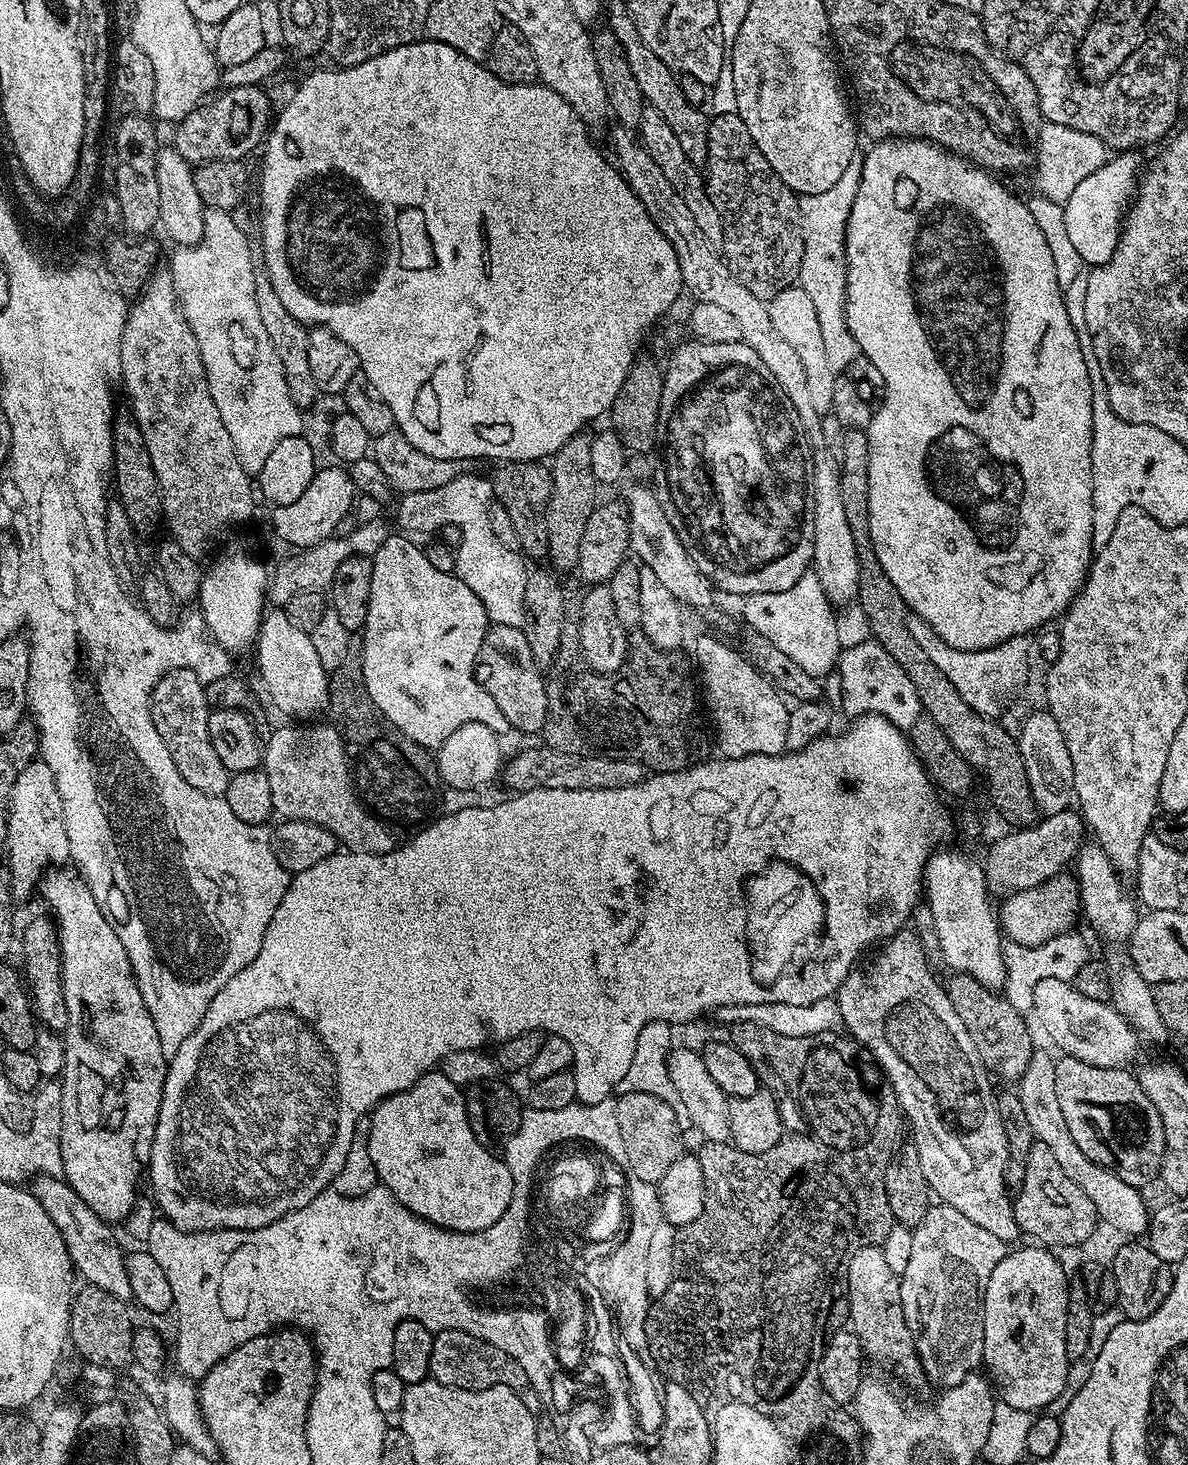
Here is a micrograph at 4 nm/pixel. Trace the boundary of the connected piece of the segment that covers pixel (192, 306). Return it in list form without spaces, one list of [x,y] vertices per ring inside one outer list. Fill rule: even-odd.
[[[205,207],[204,237],[199,244],[177,247],[172,256],[172,264],[176,267],[174,277],[180,309],[192,325],[201,348],[210,394],[230,432],[242,469],[254,478],[266,466],[266,458],[270,458],[274,446],[278,446],[282,438],[299,436],[305,431],[305,413],[294,402],[294,398],[290,398],[290,390],[286,390],[286,374],[282,374],[282,362],[278,362],[278,354],[274,354],[274,346],[262,326],[262,318],[254,302],[257,269],[252,268],[252,248],[232,217],[233,213],[226,209]]]

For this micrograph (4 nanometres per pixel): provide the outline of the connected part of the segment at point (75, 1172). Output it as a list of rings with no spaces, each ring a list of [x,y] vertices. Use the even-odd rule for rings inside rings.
[[[60,866],[45,875],[42,892],[43,888],[60,938],[60,973],[68,1015],[68,1024],[62,1033],[66,1054],[62,1073],[60,1139],[63,1179],[75,1190],[78,1198],[98,1214],[98,1218],[117,1222],[126,1219],[136,1204],[136,1187],[140,1184],[140,1175],[143,1172],[145,1175],[150,1150],[154,1146],[168,1060],[162,1054],[162,1042],[154,1018],[150,1018],[150,1010],[146,1010],[146,1002],[142,1002],[142,990],[136,985],[126,946],[122,946],[122,938],[118,938],[111,920],[98,906],[84,877],[71,867]]]

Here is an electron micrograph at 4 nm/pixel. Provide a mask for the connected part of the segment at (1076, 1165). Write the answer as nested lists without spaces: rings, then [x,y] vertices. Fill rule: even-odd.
[[[1033,1051],[1028,1069],[1020,1075],[1018,1081],[1018,1095],[1026,1110],[1026,1118],[1032,1127],[1032,1133],[1037,1141],[1050,1146],[1058,1166],[1062,1166],[1072,1181],[1079,1186],[1082,1194],[1094,1202],[1094,1210],[1101,1221],[1104,1220],[1116,1232],[1121,1232],[1124,1238],[1140,1238],[1147,1233],[1150,1219],[1150,1208],[1144,1205],[1141,1189],[1122,1182],[1109,1168],[1098,1166],[1078,1150],[1074,1138],[1070,1138],[1070,1130],[1066,1126],[1066,1118],[1062,1118],[1062,1106],[1058,1106],[1058,1090],[1054,1086],[1056,1060],[1048,1052]],[[1020,1087],[1020,1088],[1019,1088]]]

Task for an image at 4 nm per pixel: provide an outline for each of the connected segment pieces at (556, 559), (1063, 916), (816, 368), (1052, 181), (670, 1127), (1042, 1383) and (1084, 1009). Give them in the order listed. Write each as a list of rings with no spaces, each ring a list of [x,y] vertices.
[[[577,434],[557,450],[551,457],[550,471],[552,473],[552,493],[545,512],[546,534],[548,535],[547,559],[552,560],[556,568],[575,569],[578,558],[578,546],[582,546],[582,530],[586,530],[586,518],[598,503],[596,489],[597,480],[591,470],[591,435]]]
[[[1066,875],[1050,877],[1036,888],[1024,889],[1003,897],[1004,905],[1001,908],[999,905],[998,919],[1003,935],[1008,937],[1011,943],[1036,948],[1047,940],[1053,940],[1055,936],[1063,936],[1073,931],[1072,923],[1076,916],[1078,920],[1082,912],[1080,886],[1075,875]]]
[[[793,286],[776,294],[767,301],[770,322],[778,326],[778,330],[794,346],[798,358],[802,361],[802,370],[806,370],[806,383],[810,389],[810,398],[814,401],[814,410],[821,414],[831,413],[834,398],[834,382],[836,372],[832,368],[832,360],[828,357],[828,344],[824,341],[824,328],[820,325],[821,309],[817,308],[816,300],[806,294],[799,286]]]
[[[1041,123],[1040,142],[1036,150],[1036,188],[1039,195],[1063,205],[1094,170],[1098,170],[1109,159],[1109,149],[1094,134],[1082,134],[1082,130],[1070,130],[1070,126]]]
[[[626,1092],[616,1100],[618,1114],[618,1131],[622,1134],[622,1146],[626,1146],[626,1162],[630,1170],[642,1182],[659,1185],[662,1174],[674,1166],[674,1162],[682,1155],[680,1148],[680,1132],[682,1125],[662,1098],[654,1098],[654,1094],[645,1092]]]
[[[1044,1246],[1009,1251],[994,1266],[984,1291],[984,1363],[987,1375],[1003,1403],[1036,1414],[1047,1409],[1066,1386],[1070,1361],[1066,1354],[1066,1314],[1070,1279],[1056,1261],[1057,1253]]]
[[[1042,978],[1038,986],[1034,986],[1031,1011],[1036,1012],[1036,1020],[1044,1027],[1044,1032],[1057,1044],[1063,1055],[1073,1056],[1090,1066],[1103,1068],[1123,1068],[1131,1065],[1131,1060],[1136,1056],[1136,1039],[1138,1033],[1131,1024],[1125,1020],[1121,1012],[1117,1012],[1111,1003],[1086,998],[1076,989],[1075,983],[1058,978]]]

